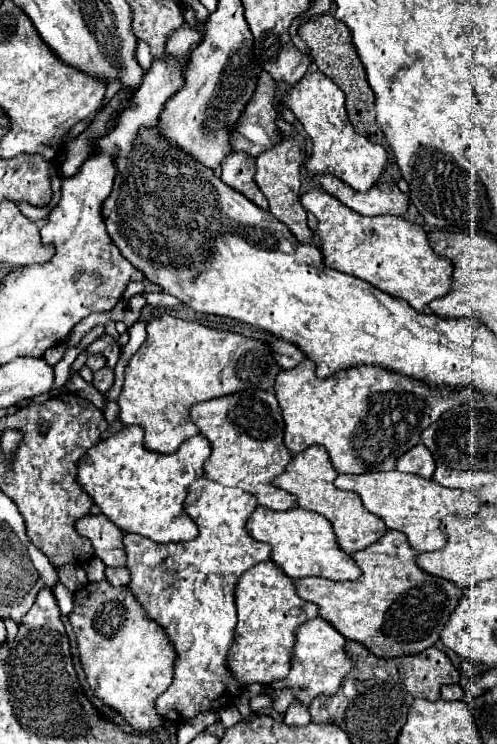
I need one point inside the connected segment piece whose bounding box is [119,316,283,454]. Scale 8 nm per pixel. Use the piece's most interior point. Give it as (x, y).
(181, 363)

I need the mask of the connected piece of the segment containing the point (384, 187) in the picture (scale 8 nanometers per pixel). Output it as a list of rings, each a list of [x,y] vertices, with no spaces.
[[[331,174],[313,176],[313,180],[325,192],[329,192],[345,206],[363,216],[379,216],[379,214],[403,216],[407,210],[407,196],[395,184],[375,184],[369,192],[357,192]]]

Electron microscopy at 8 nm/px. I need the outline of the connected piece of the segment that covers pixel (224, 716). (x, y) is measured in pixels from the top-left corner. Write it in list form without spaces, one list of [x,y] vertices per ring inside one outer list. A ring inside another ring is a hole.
[[[227,706],[227,708],[219,710],[219,720],[221,720],[223,728],[229,728],[229,726],[233,726],[233,724],[241,722],[241,720],[243,720],[243,716],[239,714],[239,710],[237,710],[235,706]]]

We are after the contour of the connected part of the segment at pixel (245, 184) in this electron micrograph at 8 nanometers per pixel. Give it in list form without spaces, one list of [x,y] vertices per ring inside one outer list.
[[[231,152],[223,160],[221,166],[223,166],[221,180],[227,186],[235,188],[237,192],[241,192],[249,200],[253,200],[259,208],[267,208],[267,198],[257,188],[255,178],[253,178],[255,176],[255,158],[253,156],[245,156],[245,152]]]

